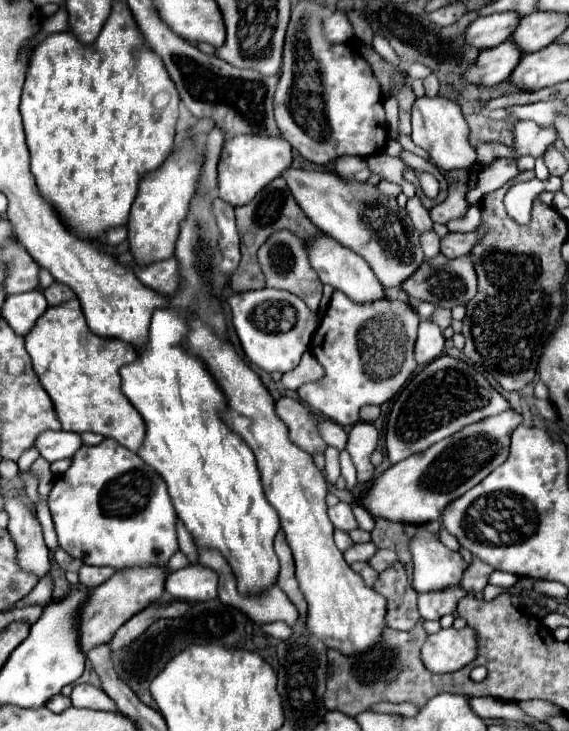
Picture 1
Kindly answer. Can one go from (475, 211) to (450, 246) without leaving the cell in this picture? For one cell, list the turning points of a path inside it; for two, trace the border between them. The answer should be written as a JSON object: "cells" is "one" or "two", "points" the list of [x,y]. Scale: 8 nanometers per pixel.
{"cells":"two","points":[[449,231],[452,231],[453,233],[468,233],[477,230],[479,229],[479,227],[482,226]]}

